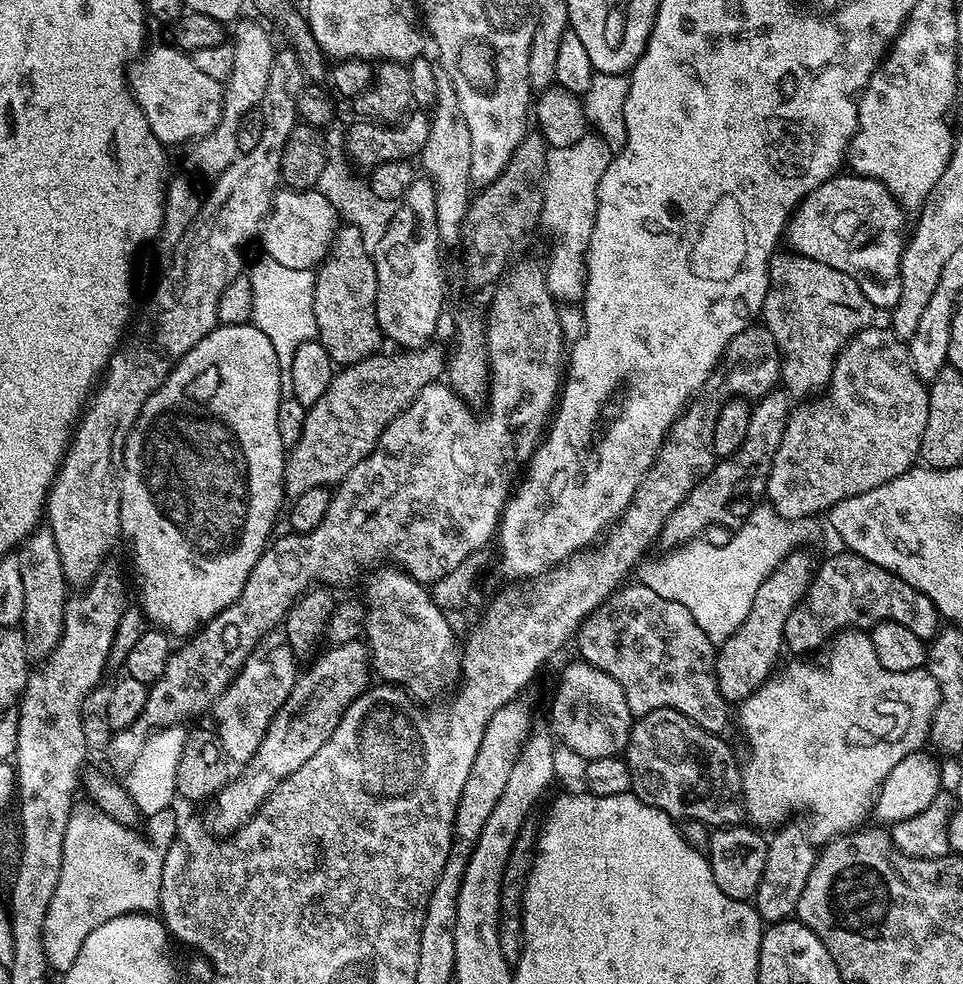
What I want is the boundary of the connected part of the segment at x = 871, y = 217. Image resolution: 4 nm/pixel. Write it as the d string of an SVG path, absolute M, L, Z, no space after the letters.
M859 174L844 175L833 176L801 202L799 208L792 213L792 219L788 221L786 240L792 243L791 251L795 255L822 262L826 266L832 266L834 270L842 270L848 276L854 277L872 303L873 309L891 310L895 308L898 298L902 298L902 286L897 281L900 278L900 259L904 257L906 243L905 209L900 207L894 194L890 194L890 190L882 182Z

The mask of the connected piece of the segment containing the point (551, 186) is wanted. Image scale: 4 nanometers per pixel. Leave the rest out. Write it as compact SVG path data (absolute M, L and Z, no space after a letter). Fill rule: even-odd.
M588 134L585 135L584 139L580 141L579 144L574 144L570 148L554 148L549 147L548 151L548 167L547 167L547 175L546 175L546 183L543 185L544 187L544 209L541 212L540 223L542 225L543 231L546 230L552 235L552 244L556 249L552 252L552 258L550 260L550 264L546 266L546 275L548 278L548 289L553 294L553 297L557 301L563 302L565 300L565 305L568 306L576 306L583 301L584 298L584 281L586 279L586 257L588 255L588 243L590 242L590 238L592 237L592 231L594 230L594 222L596 221L596 199L599 196L600 192L600 184L603 182L604 175L608 170L608 165L610 163L610 151L608 145L605 144L604 140L597 138L595 135Z

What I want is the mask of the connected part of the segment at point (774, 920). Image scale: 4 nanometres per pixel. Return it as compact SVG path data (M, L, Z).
M786 826L777 831L772 845L766 848L762 882L754 897L754 907L759 912L761 921L768 926L782 924L796 916L796 907L818 859L817 850L808 845L809 837L804 837L798 829L790 827Z

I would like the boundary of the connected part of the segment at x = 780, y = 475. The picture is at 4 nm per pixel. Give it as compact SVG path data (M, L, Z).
M879 326L866 328L852 337L852 339L841 349L841 353L836 359L832 378L826 394L821 395L813 402L800 406L800 410L791 413L788 418L785 434L780 444L778 452L767 472L766 498L775 513L783 520L805 520L816 517L815 515L841 504L850 499L855 499L872 491L879 491L887 487L888 483L896 477L909 472L919 461L923 451L924 434L926 424L929 420L929 398L927 385L918 378L912 368L912 360L909 358L907 343L889 329L882 330Z

